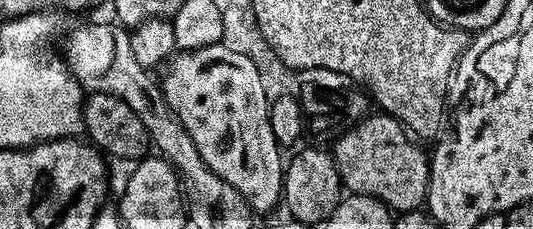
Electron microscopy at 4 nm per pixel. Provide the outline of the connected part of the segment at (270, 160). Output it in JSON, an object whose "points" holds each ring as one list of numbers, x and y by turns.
{"points":[[220,42,194,51,178,50,164,64,164,71,165,76,160,76,159,79,161,92,175,117,179,117,183,129,187,129,191,141,195,141,195,149,201,160,216,175,223,177,227,185,239,189,254,213,269,211,276,203,280,204,283,199,282,148,269,120,271,95,263,89,263,81,259,77,259,69,255,69,255,61,251,61,251,57,243,57,243,53,235,53,235,49,227,49,224,42]]}

